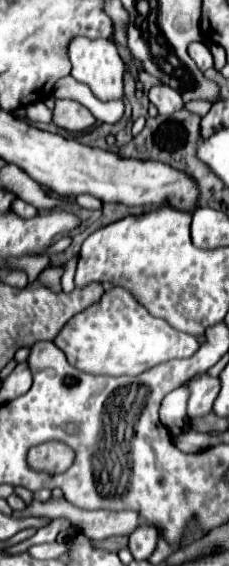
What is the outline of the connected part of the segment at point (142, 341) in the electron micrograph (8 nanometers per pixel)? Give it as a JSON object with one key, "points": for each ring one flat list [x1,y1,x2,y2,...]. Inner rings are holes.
{"points":[[115,287,111,291,105,291,105,295,99,303,95,303,89,309,71,317,67,321,67,325,55,337,55,345,67,355,67,361,73,367,77,367,79,371,97,373,97,375,141,375,143,371,147,371,159,363,165,363,171,359,191,357,199,349,195,335,177,331,167,321,149,315,149,311,143,305,139,305,133,299,133,295,123,287]]}

